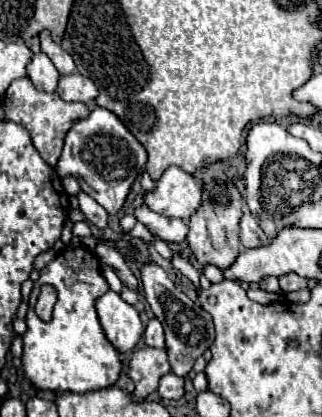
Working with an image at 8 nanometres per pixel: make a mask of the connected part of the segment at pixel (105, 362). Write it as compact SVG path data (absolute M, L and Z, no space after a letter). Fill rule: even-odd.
M74 249L74 251L62 251L54 261L50 261L42 271L40 271L40 279L34 283L34 289L30 293L30 301L28 301L28 315L26 315L26 333L22 335L24 339L24 355L22 355L22 367L24 367L24 375L28 377L28 381L38 387L38 389L48 389L48 391L70 391L70 393L88 393L88 391L98 391L98 389L106 389L112 387L122 373L122 359L120 359L120 351L114 349L114 345L108 341L100 319L96 315L94 309L94 301L108 289L108 283L104 279L104 275L100 273L98 267L98 259L92 251L88 249ZM42 285L52 285L56 289L58 301L54 305L54 317L50 323L44 323L36 311L34 305L38 301L40 295L40 287Z

